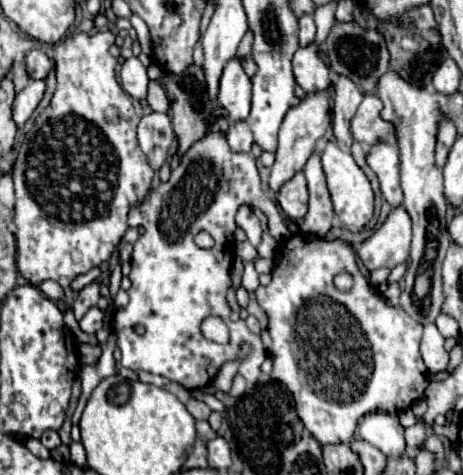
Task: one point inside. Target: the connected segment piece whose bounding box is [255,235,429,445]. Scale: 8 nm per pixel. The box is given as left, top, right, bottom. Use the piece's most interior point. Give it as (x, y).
(367, 358)

